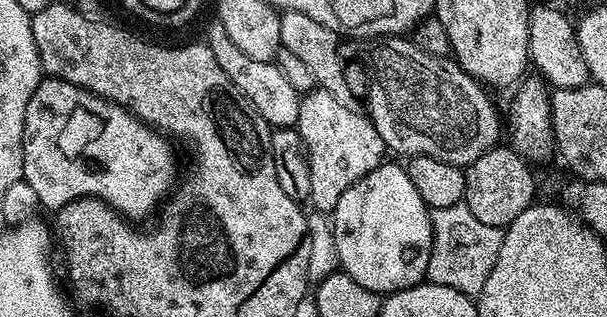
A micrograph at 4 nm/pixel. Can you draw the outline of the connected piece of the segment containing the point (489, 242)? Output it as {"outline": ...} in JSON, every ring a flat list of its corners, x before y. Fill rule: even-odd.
{"outline":[[464,205,434,211,432,218,434,248,430,253,426,279,436,285,448,285,460,293,477,297,484,289,484,281,488,281,488,273,492,273,492,265,496,265,496,257,500,257,503,232,497,227,476,221,476,217,472,217]]}

